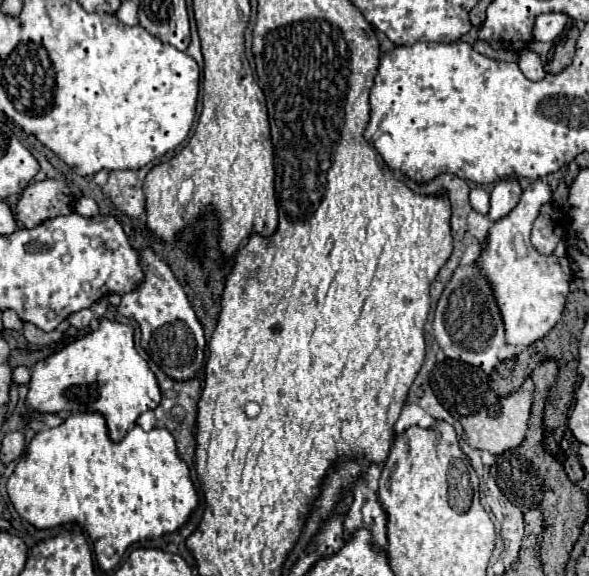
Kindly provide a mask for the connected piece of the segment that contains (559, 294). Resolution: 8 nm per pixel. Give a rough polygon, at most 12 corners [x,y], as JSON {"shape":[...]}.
{"shape":[[537,180],[493,222],[475,266],[511,346],[561,320],[569,260],[543,256],[531,224],[551,188]]}

